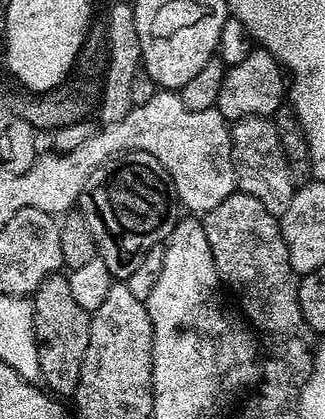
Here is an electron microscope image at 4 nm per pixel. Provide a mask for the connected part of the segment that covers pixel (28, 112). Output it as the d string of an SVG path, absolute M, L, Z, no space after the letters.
M90 27L69 75L54 88L30 95L30 100L25 105L20 105L21 117L41 134L52 134L63 126L75 126L75 122L90 119L98 111L101 102L108 61L109 40L105 37L104 27Z

